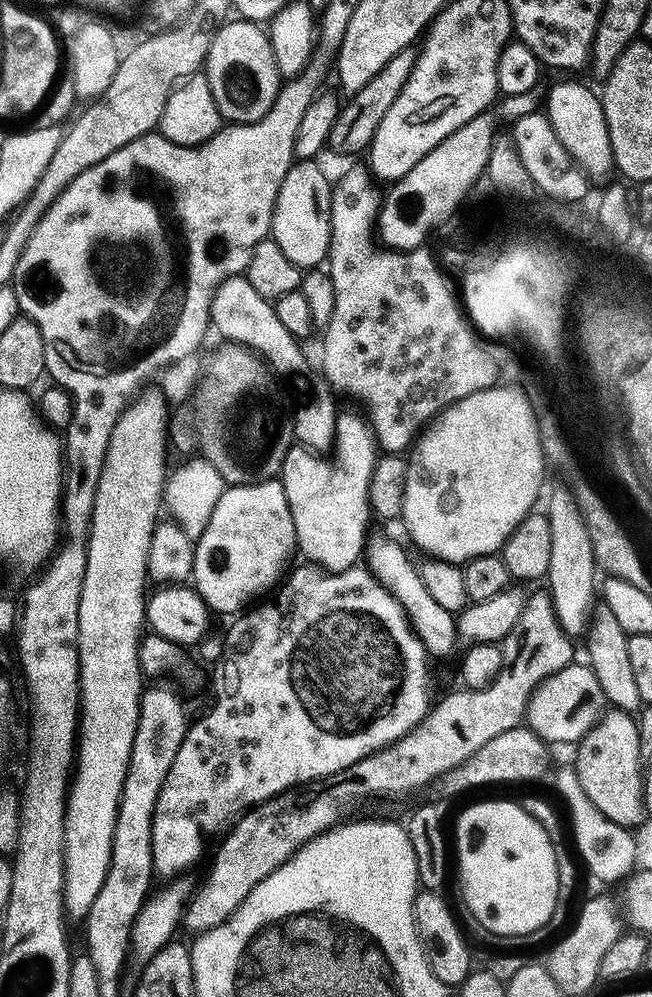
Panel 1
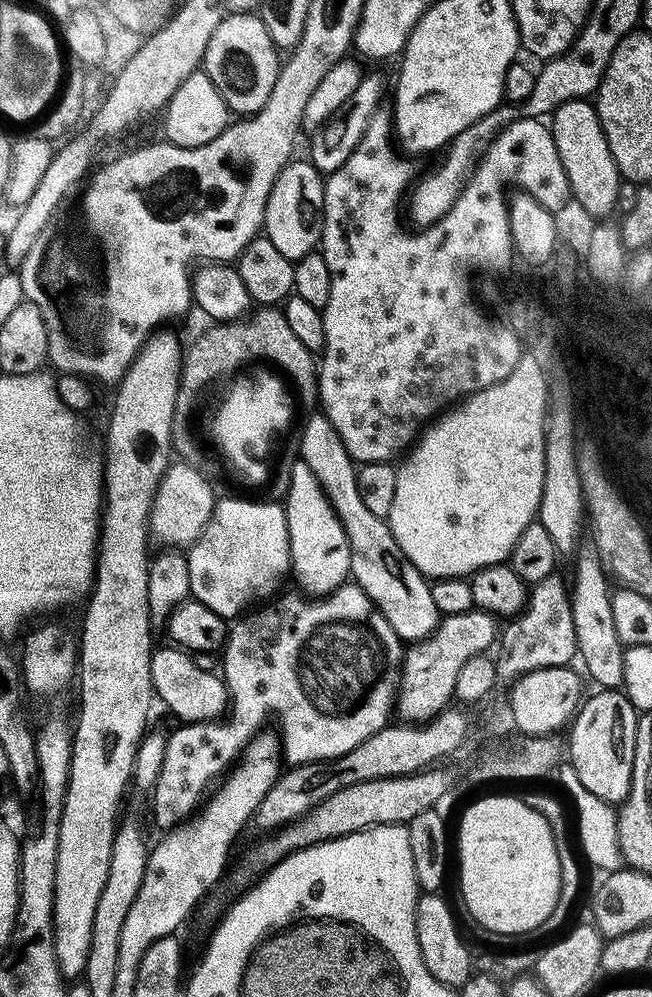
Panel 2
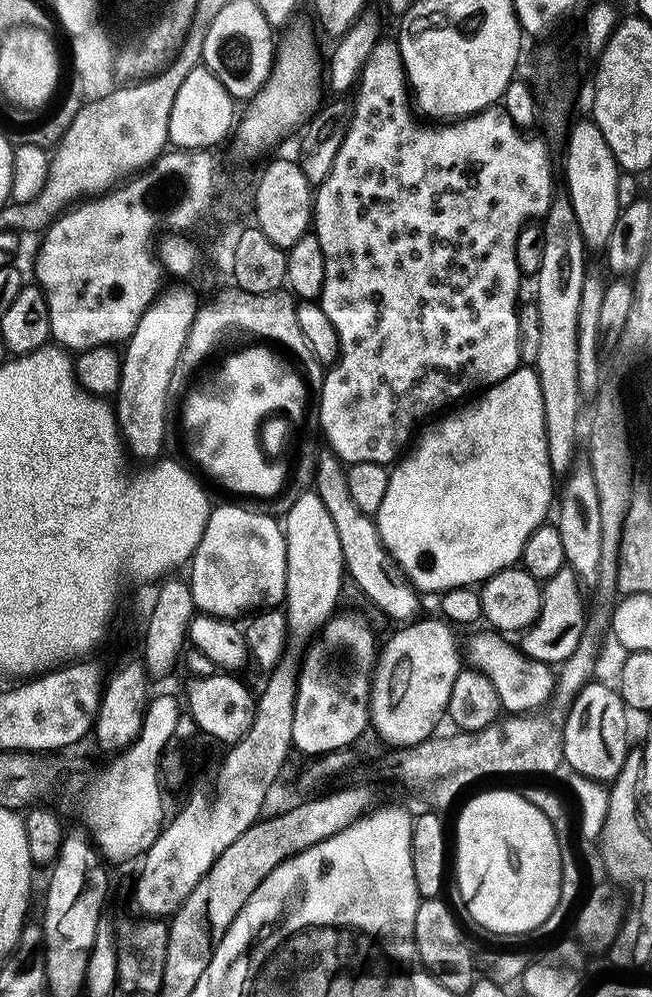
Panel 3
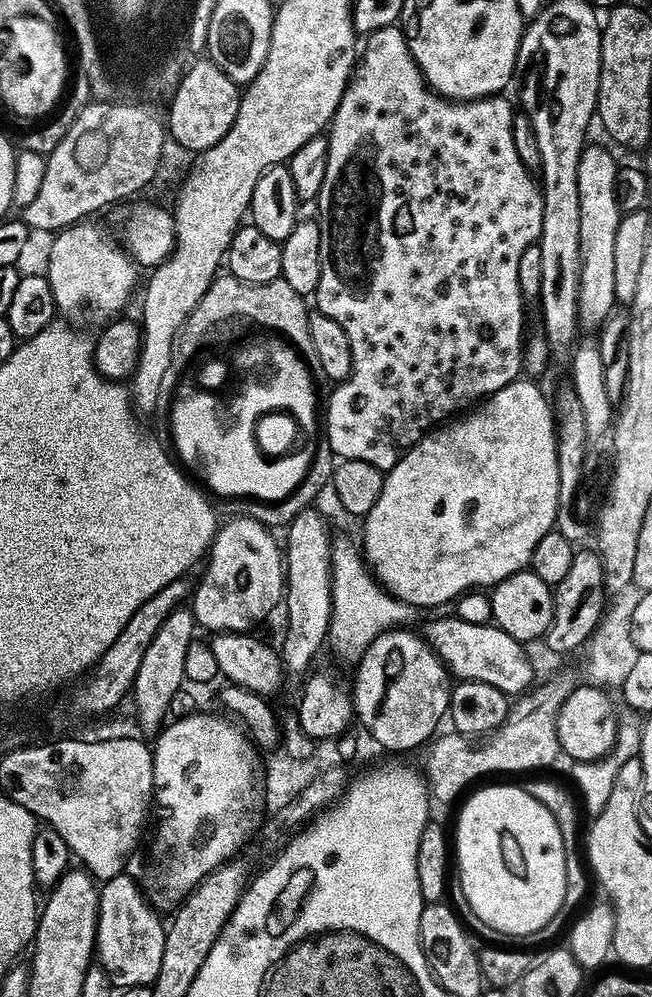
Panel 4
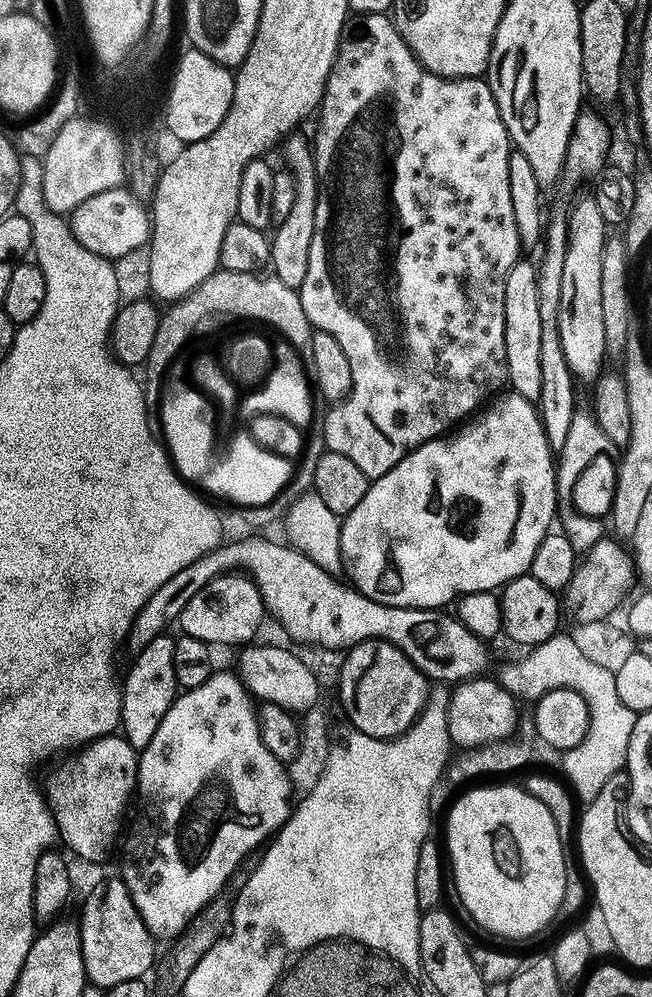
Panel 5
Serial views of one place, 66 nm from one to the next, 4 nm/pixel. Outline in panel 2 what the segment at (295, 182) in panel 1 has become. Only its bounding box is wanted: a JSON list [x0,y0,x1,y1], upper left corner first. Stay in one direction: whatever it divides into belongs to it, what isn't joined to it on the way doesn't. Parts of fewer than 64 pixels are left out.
[263,159,326,262]

